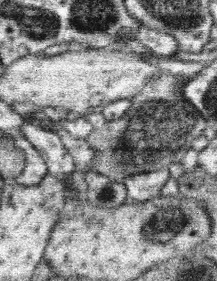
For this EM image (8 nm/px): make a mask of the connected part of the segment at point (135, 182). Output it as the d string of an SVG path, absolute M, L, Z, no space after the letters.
M167 168L133 174L133 176L125 178L124 186L127 188L129 201L145 202L147 199L160 196L160 192L169 178L170 173Z

